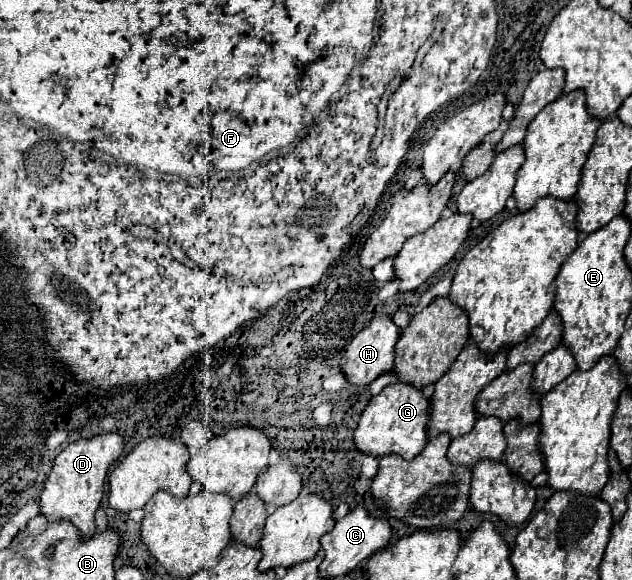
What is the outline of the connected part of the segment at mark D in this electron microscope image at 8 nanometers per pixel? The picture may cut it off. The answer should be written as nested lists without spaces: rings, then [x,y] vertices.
[[[118,433],[96,435],[92,439],[78,439],[76,443],[66,445],[66,449],[58,453],[52,473],[46,479],[44,491],[40,495],[40,511],[52,521],[66,517],[80,529],[82,537],[90,537],[96,531],[94,513],[104,495],[104,479],[108,475],[110,465],[122,455],[122,451],[124,439]]]

